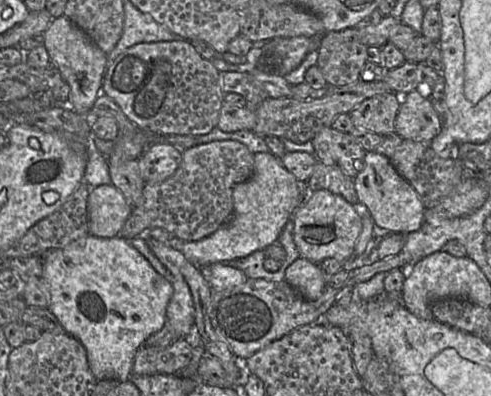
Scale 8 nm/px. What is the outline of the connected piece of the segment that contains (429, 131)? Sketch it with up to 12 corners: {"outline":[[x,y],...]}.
{"outline":[[430,92],[401,97],[395,119],[402,139],[430,144],[441,119]]}

